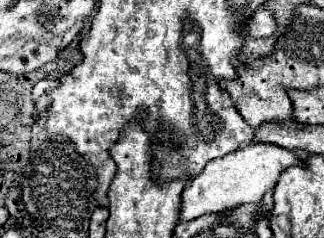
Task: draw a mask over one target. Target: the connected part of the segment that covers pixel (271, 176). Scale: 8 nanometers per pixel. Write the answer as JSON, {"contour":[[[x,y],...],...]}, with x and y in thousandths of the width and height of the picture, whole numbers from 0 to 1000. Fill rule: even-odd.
{"contour":[[[772,605],[728,639],[698,647],[679,672],[654,672],[568,790],[562,866],[556,866],[556,933],[580,933],[648,891],[679,891],[710,866],[741,866],[753,849],[796,849],[827,790],[852,782],[864,723],[914,689],[938,689],[932,664],[846,605]]]}

